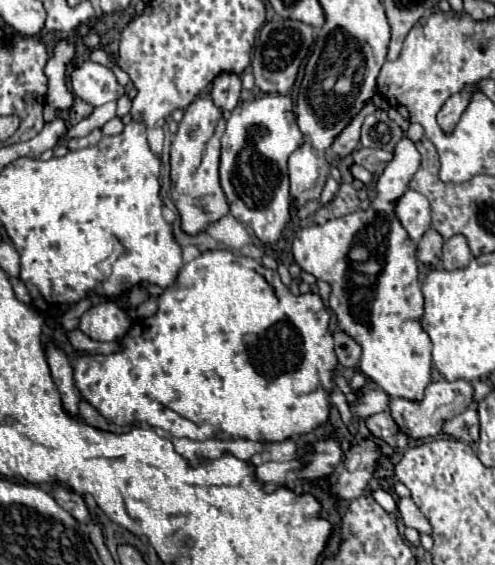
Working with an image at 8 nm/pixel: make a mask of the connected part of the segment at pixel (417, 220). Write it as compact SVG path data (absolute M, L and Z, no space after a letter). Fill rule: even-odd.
M408 190L396 202L396 214L414 242L418 242L430 228L430 204L420 192Z

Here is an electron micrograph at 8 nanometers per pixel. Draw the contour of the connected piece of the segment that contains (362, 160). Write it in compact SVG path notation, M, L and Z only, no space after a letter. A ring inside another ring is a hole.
M358 148L352 152L352 160L360 166L364 166L366 170L370 170L374 176L378 176L384 166L388 164L388 160L392 158L390 152L378 150L378 148Z

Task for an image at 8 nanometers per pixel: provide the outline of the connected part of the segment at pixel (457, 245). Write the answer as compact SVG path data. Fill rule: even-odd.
M462 234L452 236L450 240L444 242L442 248L442 262L446 270L456 270L456 268L464 268L468 266L472 260L472 252L468 248L468 242Z

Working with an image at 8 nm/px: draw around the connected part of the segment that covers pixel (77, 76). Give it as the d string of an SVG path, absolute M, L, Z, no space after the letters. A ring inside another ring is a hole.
M90 60L82 62L82 66L76 66L70 74L70 80L74 94L94 108L110 100L118 100L124 92L110 68Z

